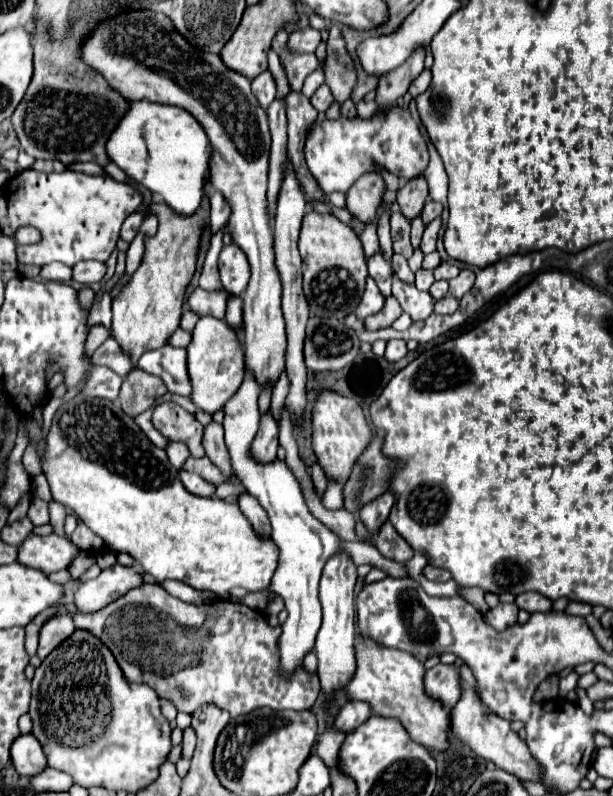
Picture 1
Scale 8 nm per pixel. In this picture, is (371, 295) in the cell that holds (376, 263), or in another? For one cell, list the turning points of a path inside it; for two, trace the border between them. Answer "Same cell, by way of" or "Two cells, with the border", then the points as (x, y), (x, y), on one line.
Two cells, with the border (369, 277), (372, 277), (376, 281), (378, 290), (380, 290), (381, 295), (385, 297)

